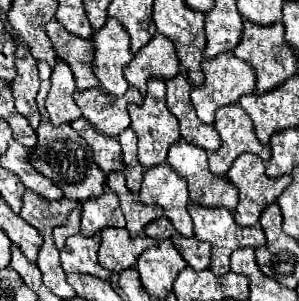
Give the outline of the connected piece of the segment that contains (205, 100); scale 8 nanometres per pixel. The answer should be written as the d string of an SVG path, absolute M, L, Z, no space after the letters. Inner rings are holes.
M220 53L218 57L214 59L204 59L202 61L202 71L206 75L204 83L200 87L194 87L192 93L190 93L190 99L192 99L192 105L198 113L198 117L204 121L204 123L214 123L214 113L218 107L224 107L224 105L232 105L240 99L240 95L244 93L252 93L254 91L254 67L250 67L248 63L244 63L242 59L234 57L232 53Z

